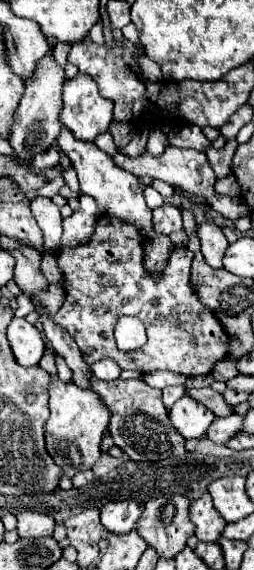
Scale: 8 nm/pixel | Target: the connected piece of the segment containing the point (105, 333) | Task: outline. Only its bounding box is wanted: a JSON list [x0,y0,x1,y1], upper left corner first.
[54,216,230,376]

